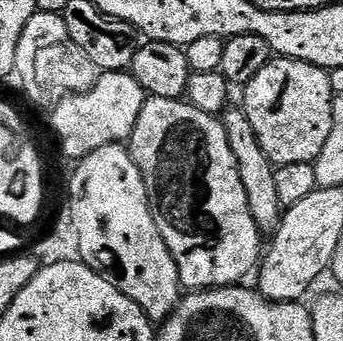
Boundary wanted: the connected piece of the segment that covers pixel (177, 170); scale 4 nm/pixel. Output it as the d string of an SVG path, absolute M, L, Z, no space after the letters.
M148 97L132 130L130 150L134 165L138 165L146 181L158 233L162 233L162 241L166 241L178 265L181 288L189 292L211 291L213 287L243 284L247 280L244 278L251 271L253 274L261 262L262 232L250 211L246 189L242 189L242 177L234 153L230 153L230 141L226 141L223 122L210 113L202 113L202 109L184 99Z

